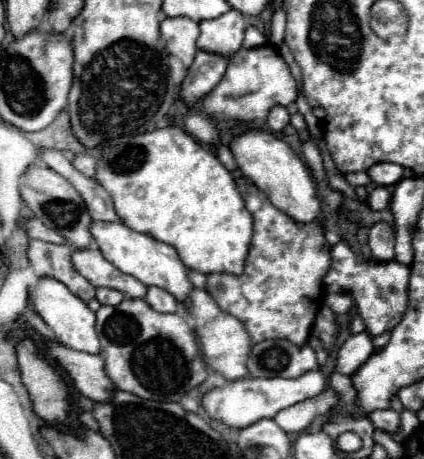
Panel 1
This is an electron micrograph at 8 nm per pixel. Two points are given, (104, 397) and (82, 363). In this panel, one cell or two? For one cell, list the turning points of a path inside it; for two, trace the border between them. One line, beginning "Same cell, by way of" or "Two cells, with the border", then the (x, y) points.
Same cell, by way of (85, 383)

